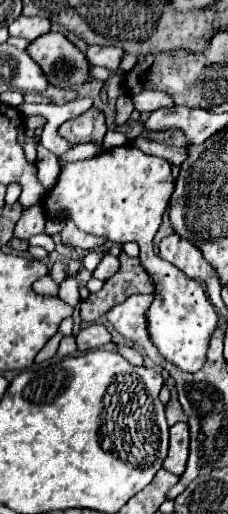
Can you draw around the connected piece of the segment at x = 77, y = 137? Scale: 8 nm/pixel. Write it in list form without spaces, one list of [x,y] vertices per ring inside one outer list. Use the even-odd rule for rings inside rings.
[[[95,106],[89,108],[85,114],[67,120],[65,124],[59,126],[57,130],[63,138],[67,138],[73,146],[75,144],[83,144],[83,142],[102,143],[107,132],[105,126],[105,116],[101,110],[97,110]]]

